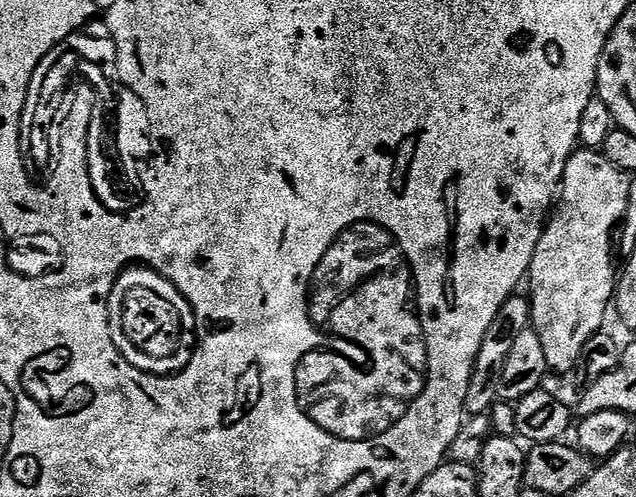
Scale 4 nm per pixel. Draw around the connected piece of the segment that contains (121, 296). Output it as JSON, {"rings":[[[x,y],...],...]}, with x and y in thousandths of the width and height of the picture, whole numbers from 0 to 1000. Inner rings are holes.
{"rings":[[[204,535],[186,555],[171,602],[171,654],[187,712],[193,712],[206,736],[236,748],[239,757],[269,757],[286,748],[300,728],[303,702],[310,698],[310,642],[303,620],[272,569],[233,535]]]}

